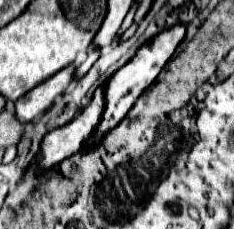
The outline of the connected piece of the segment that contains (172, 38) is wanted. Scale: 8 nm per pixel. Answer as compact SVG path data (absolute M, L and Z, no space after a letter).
M173 27L173 29L169 29L169 31L163 31L161 35L155 35L155 37L149 39L143 47L139 47L139 51L135 53L135 57L133 57L131 61L127 61L117 73L111 75L111 79L109 79L107 85L105 85L105 111L101 113L101 121L99 121L97 129L93 131L93 135L85 141L81 153L91 151L97 143L103 141L103 137L105 137L111 129L115 129L115 127L123 121L123 117L125 117L125 115L129 113L129 109L135 105L135 101L139 99L139 95L157 79L159 71L161 71L161 69L165 67L165 63L171 59L171 55L175 53L175 49L177 49L177 45L183 41L183 37L185 37L185 27Z

